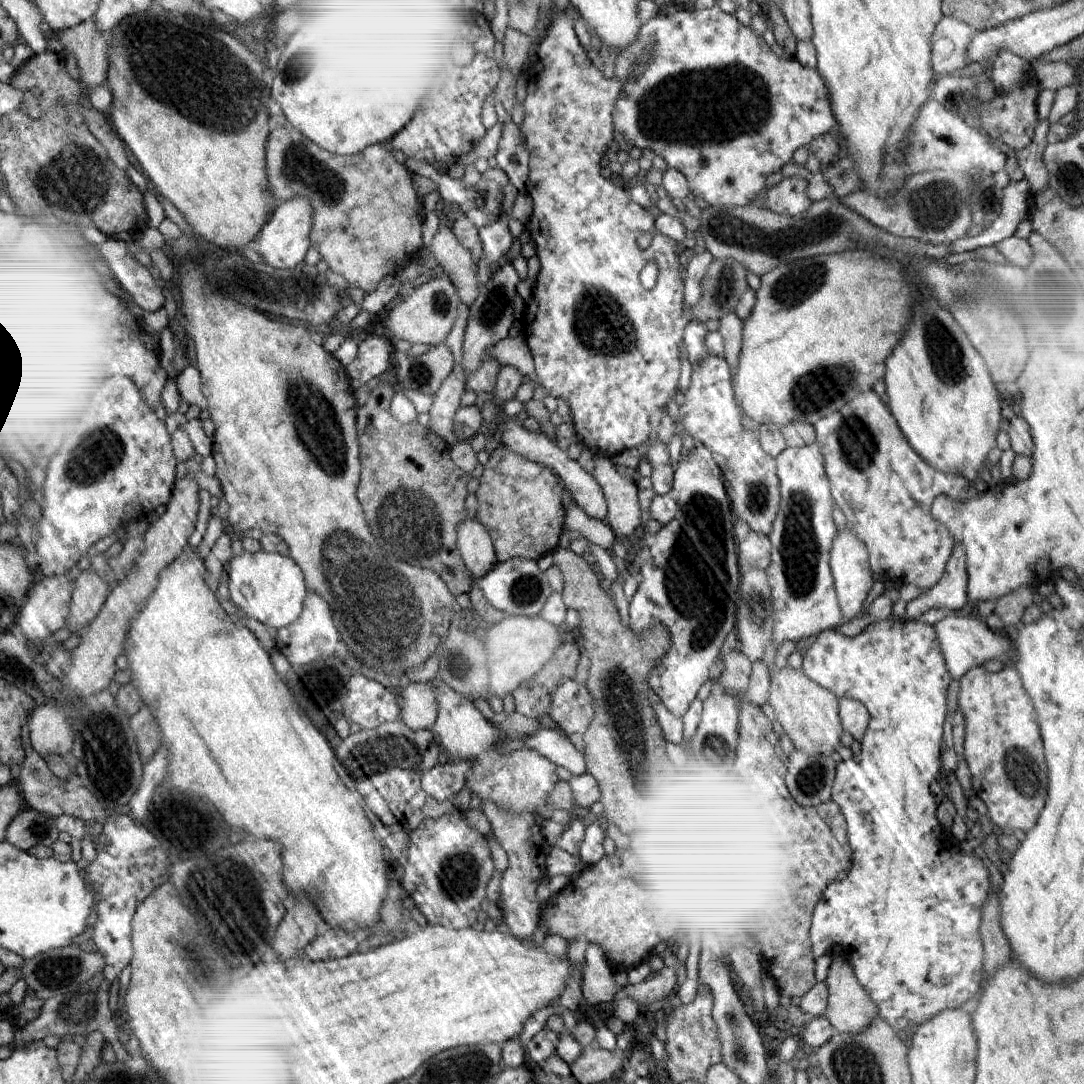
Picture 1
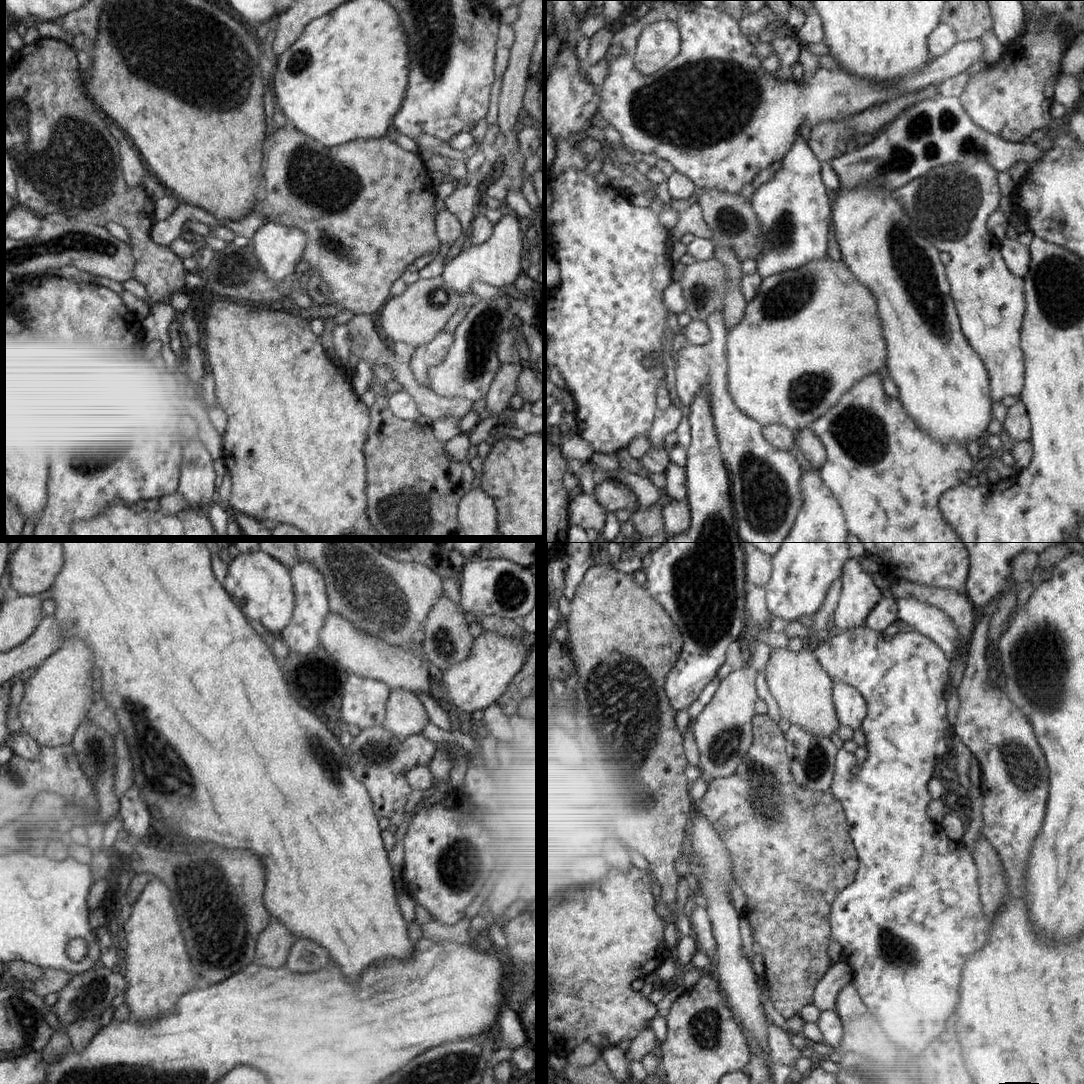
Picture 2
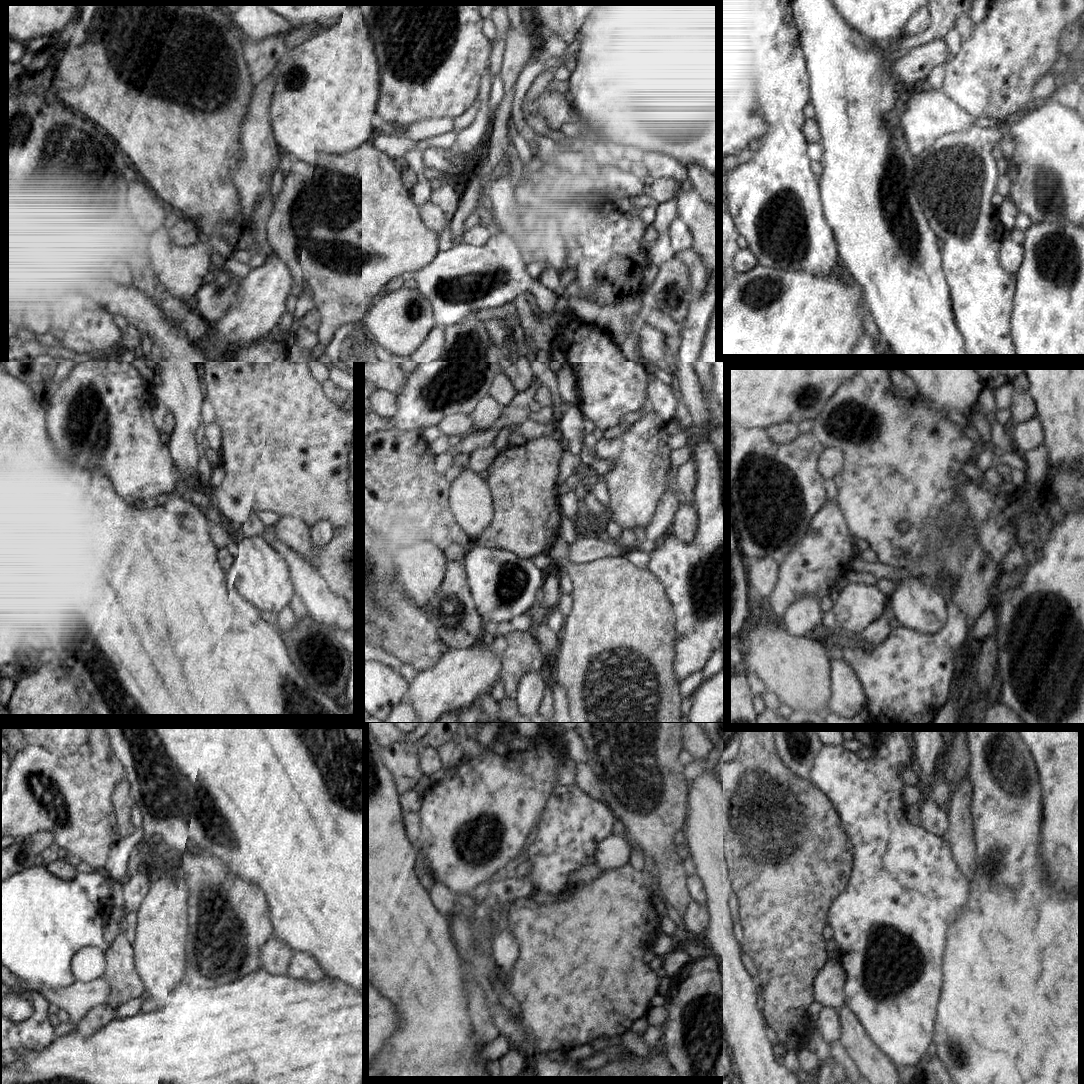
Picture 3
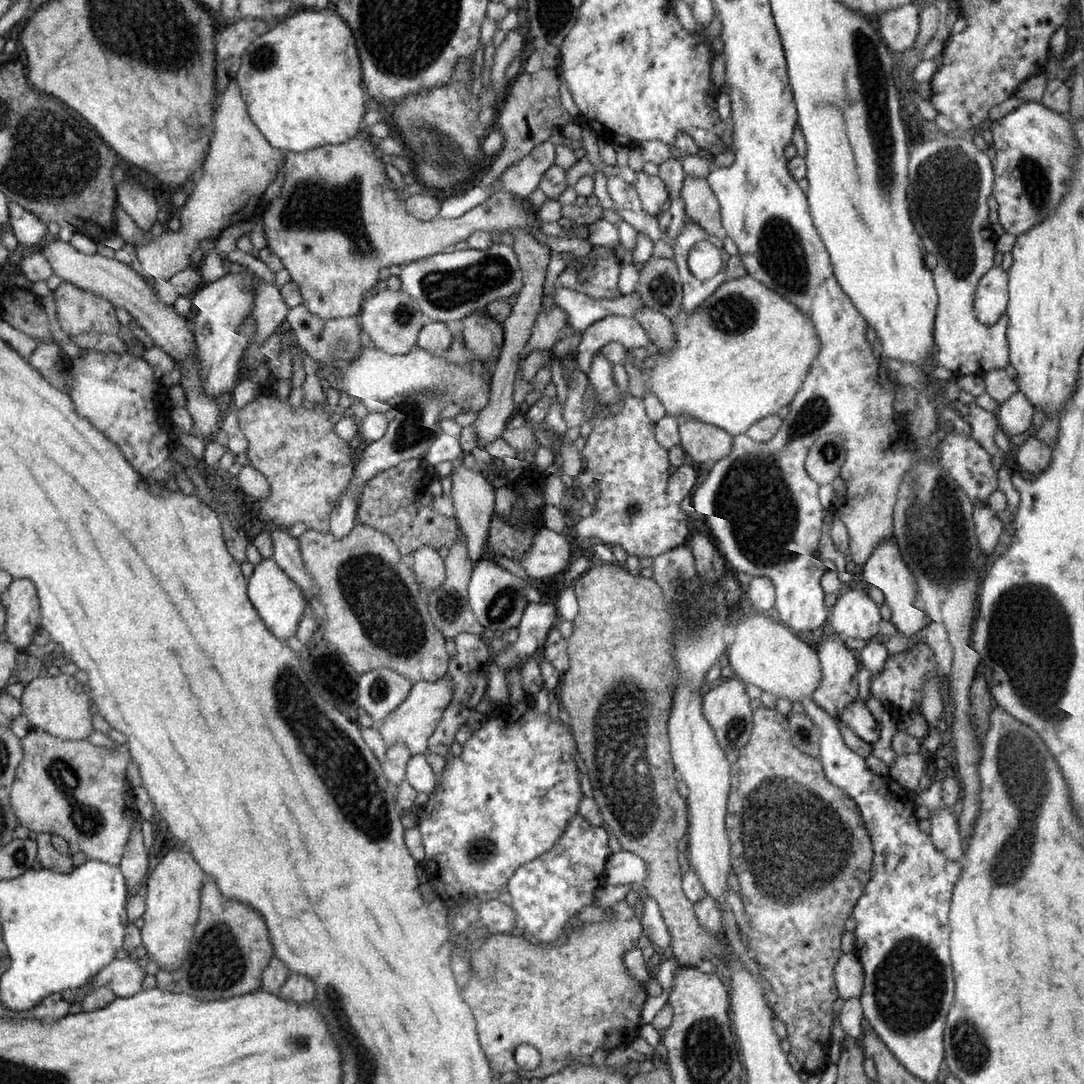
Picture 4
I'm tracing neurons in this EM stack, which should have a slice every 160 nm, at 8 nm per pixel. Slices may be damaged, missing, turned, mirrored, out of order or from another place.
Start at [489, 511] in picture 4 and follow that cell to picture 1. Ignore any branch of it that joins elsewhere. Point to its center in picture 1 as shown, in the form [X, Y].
[475, 542]

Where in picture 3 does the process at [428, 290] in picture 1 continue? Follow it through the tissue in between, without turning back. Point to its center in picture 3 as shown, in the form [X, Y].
[400, 322]

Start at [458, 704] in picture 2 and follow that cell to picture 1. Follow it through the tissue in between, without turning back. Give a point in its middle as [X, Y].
[517, 648]

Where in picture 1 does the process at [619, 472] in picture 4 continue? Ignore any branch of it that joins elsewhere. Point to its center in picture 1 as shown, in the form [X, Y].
[535, 446]

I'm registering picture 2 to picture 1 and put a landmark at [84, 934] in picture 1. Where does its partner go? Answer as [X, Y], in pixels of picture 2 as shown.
[77, 934]

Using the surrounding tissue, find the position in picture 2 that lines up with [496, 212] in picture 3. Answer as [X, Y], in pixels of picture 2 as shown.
[508, 206]

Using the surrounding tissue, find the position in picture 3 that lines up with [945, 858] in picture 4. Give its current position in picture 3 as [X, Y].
[933, 856]

